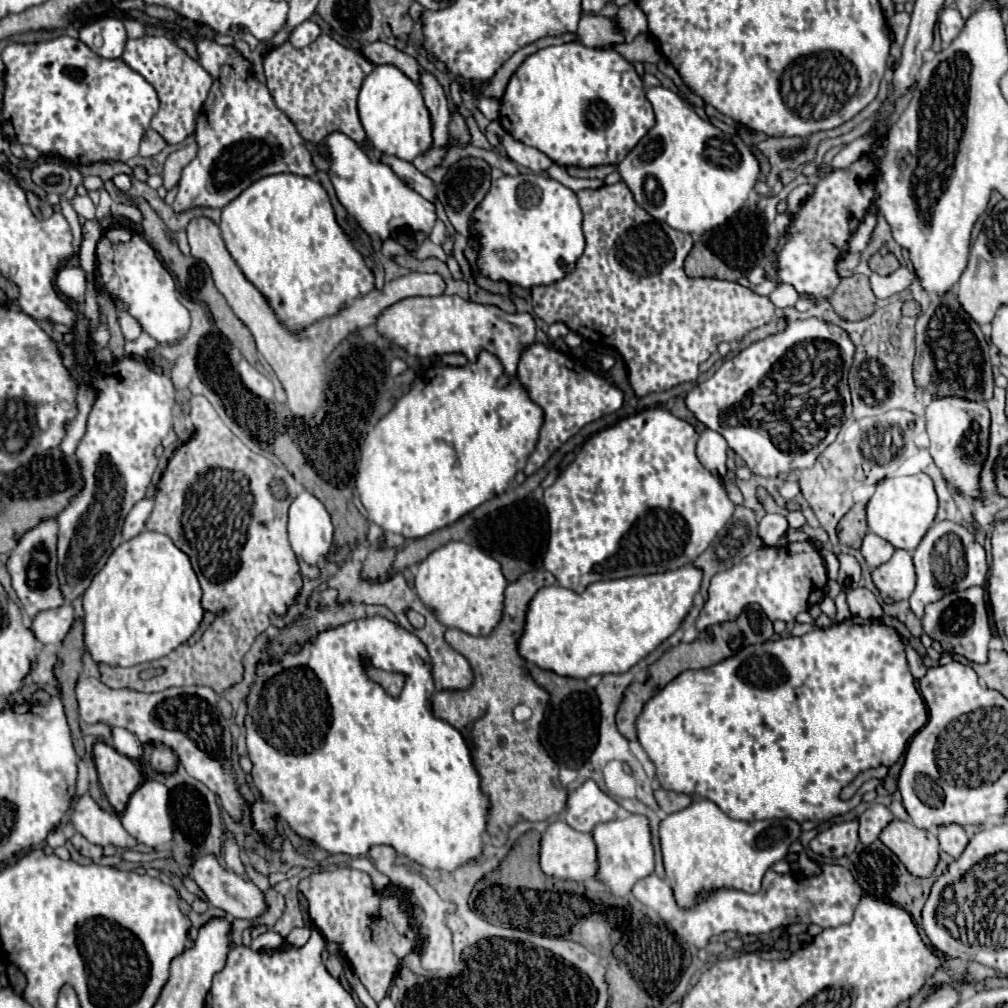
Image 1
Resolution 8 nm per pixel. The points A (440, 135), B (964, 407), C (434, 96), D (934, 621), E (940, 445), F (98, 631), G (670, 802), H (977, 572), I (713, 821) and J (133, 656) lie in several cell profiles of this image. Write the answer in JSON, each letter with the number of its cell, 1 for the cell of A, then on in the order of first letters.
{"A":1,"B":2,"C":1,"D":3,"E":2,"F":4,"G":5,"H":6,"I":7,"J":4}

